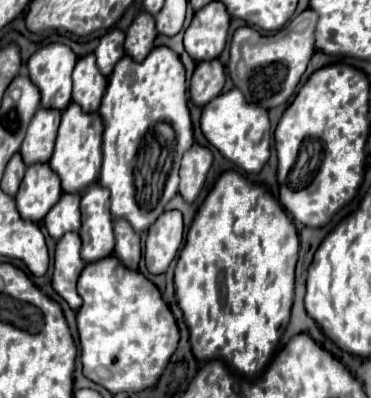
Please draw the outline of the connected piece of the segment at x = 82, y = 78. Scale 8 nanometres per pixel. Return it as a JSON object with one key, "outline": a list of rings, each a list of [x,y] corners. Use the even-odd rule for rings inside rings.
{"outline":[[[81,56],[73,70],[73,102],[77,102],[85,112],[97,112],[107,78],[99,72],[95,56]]]}

